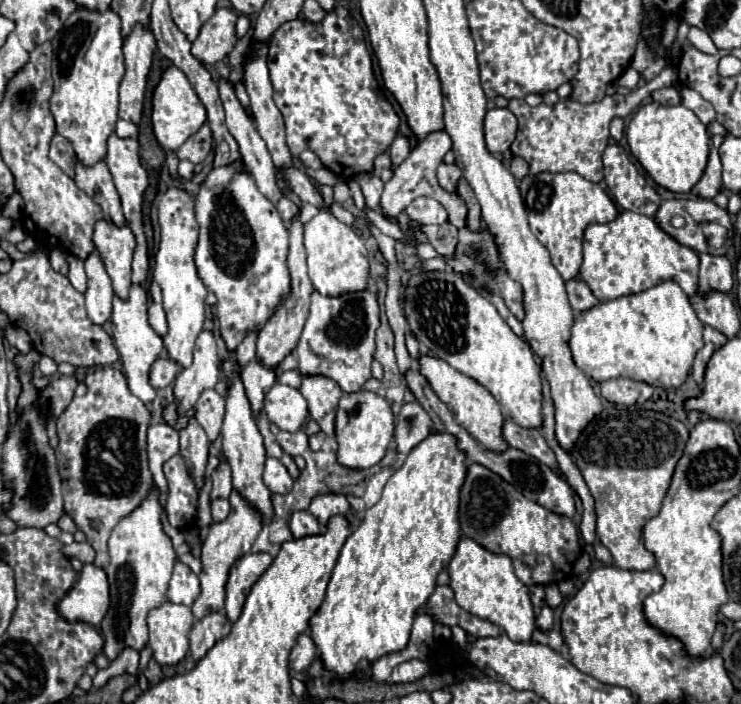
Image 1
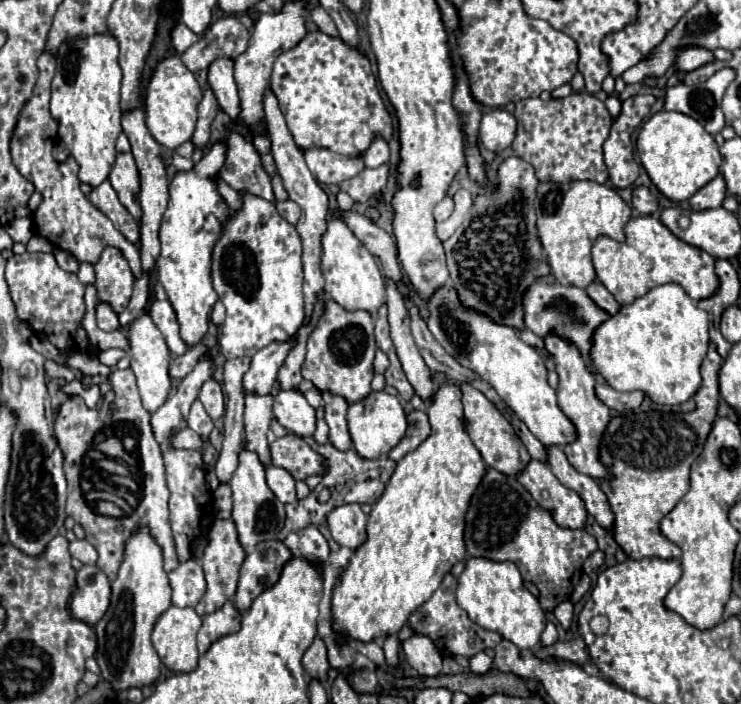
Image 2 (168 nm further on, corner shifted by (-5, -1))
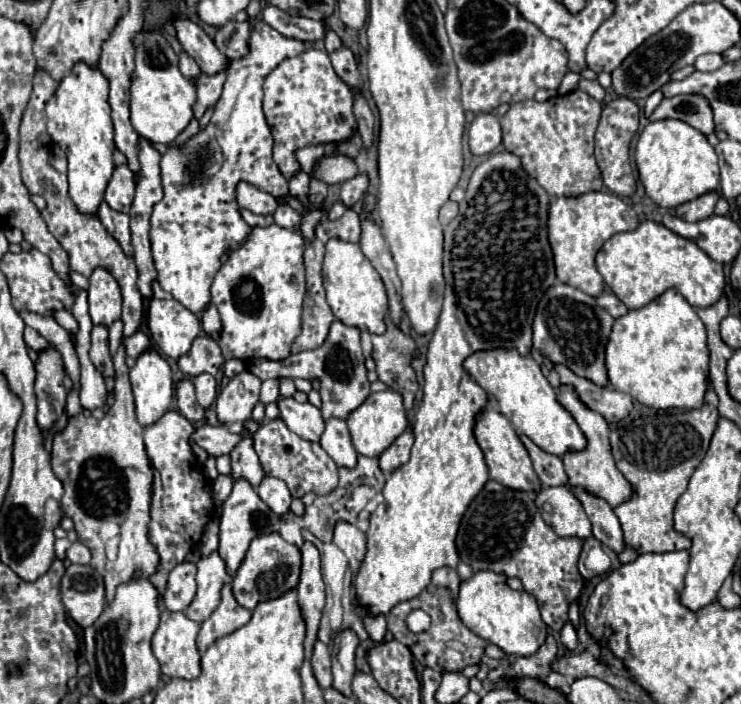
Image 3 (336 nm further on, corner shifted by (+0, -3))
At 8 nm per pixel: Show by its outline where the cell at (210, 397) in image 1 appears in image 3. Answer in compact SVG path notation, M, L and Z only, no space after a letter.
M207 373L197 375L193 379L193 385L195 385L195 395L197 395L199 405L207 409L217 397L217 381L215 381L215 377L207 375Z

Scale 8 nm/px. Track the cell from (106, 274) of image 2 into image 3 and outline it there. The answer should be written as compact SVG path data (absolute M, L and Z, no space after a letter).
M101 267L89 277L89 315L93 325L109 327L115 319L121 317L121 291L117 281Z

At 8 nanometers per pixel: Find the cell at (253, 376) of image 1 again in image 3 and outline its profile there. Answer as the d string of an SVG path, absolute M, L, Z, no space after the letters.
M243 431L243 439L241 443L231 451L231 477L233 479L247 479L247 483L251 483L251 487L259 487L261 479L265 477L261 463L255 455L253 449L253 441L251 435L247 431Z

